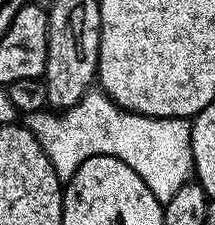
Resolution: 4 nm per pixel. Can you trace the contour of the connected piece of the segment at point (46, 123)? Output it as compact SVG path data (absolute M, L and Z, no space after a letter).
M93 87L88 90L87 95L81 99L77 105L65 109L63 111L41 111L38 113L27 114L26 128L33 133L38 139L38 143L42 147L42 151L46 151L46 155L50 159L50 163L54 167L54 171L58 175L58 179L62 183L66 183L74 175L74 171L78 171L78 167L82 167L82 163L86 163L86 159L97 157L98 155L110 155L111 157L120 157L122 163L126 163L132 170L135 171L142 179L142 183L146 183L146 187L150 187L150 191L154 191L154 195L159 201L166 202L174 199L174 191L178 191L178 187L182 187L194 173L194 166L192 164L192 121L187 117L147 117L141 113L131 113L129 109L124 109L120 105L112 102L112 98L107 93L101 91L99 88Z

